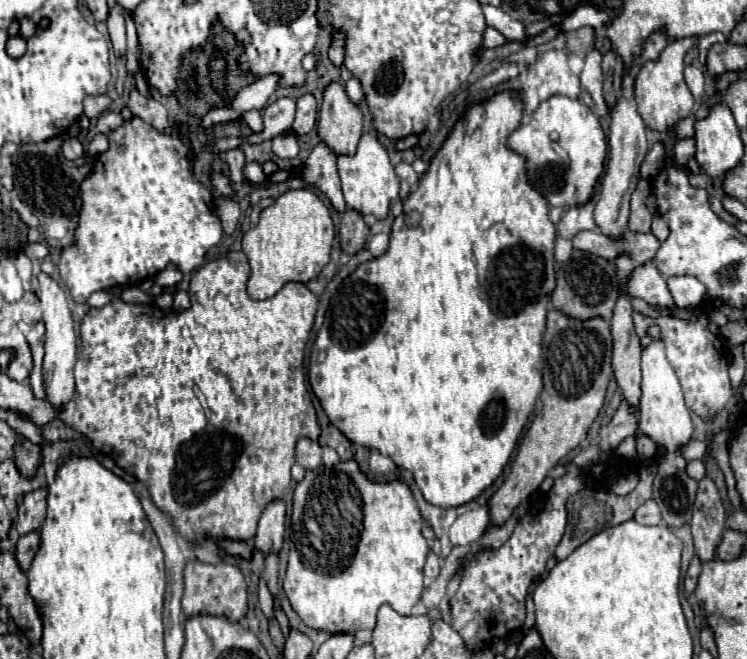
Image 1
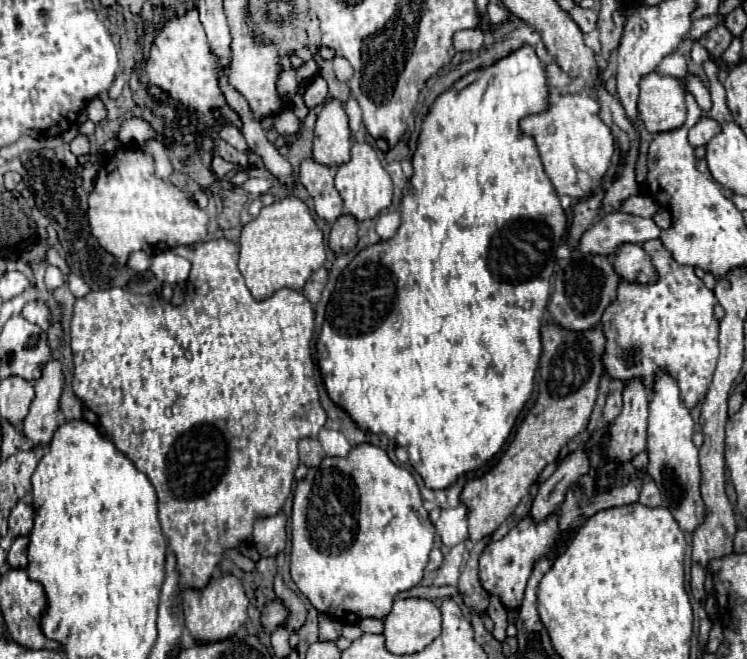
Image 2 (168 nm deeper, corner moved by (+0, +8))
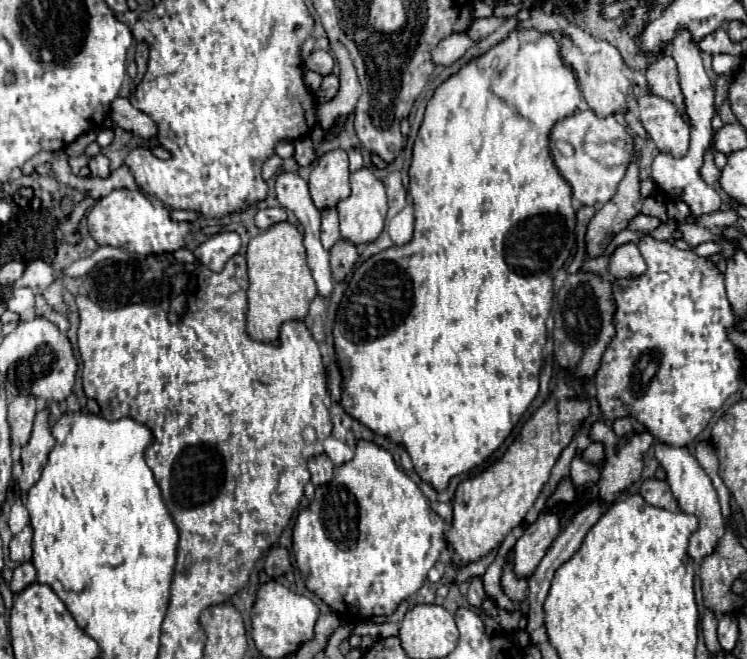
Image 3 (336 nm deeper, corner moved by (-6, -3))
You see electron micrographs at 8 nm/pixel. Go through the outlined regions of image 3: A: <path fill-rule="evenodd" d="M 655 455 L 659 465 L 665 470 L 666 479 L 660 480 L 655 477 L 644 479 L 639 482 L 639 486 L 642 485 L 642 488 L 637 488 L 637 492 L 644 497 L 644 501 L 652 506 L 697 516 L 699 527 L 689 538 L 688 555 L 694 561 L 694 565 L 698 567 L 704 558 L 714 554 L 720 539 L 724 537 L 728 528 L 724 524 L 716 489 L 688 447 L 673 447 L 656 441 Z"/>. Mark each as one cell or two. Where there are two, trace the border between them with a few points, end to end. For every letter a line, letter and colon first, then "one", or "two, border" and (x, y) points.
A: two, border (666, 479), (677, 500), (679, 510)

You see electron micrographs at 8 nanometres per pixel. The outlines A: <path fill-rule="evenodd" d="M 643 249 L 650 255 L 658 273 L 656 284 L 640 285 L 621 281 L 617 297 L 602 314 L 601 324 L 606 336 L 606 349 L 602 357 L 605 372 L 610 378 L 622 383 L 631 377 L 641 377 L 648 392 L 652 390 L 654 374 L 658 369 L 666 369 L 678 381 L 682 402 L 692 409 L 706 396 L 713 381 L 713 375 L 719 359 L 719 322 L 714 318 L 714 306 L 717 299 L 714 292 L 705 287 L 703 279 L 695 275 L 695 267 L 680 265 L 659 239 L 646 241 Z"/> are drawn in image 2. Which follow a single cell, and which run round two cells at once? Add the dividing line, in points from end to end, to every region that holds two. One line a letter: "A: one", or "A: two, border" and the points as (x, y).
A: one

